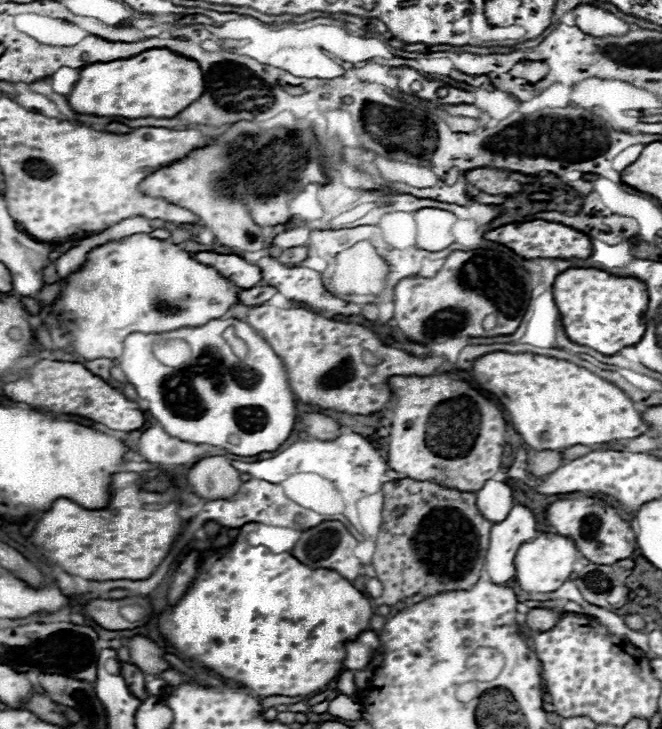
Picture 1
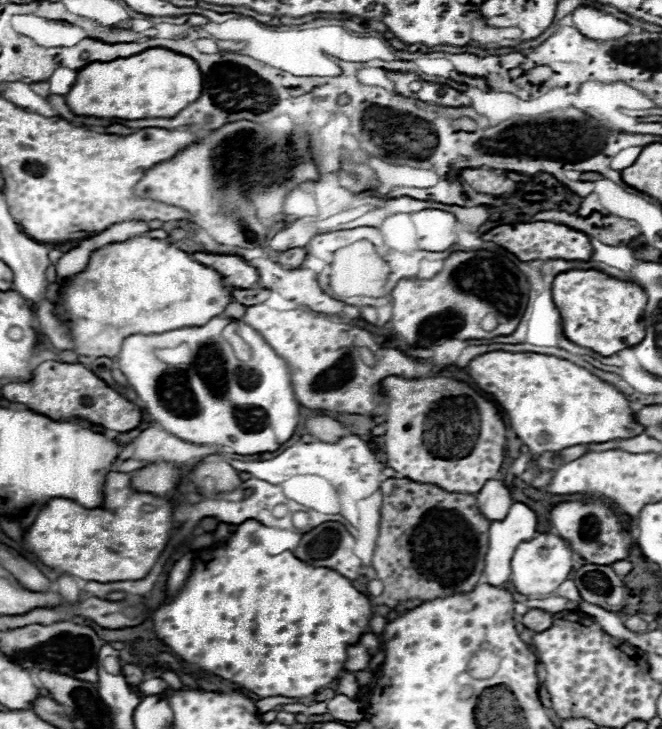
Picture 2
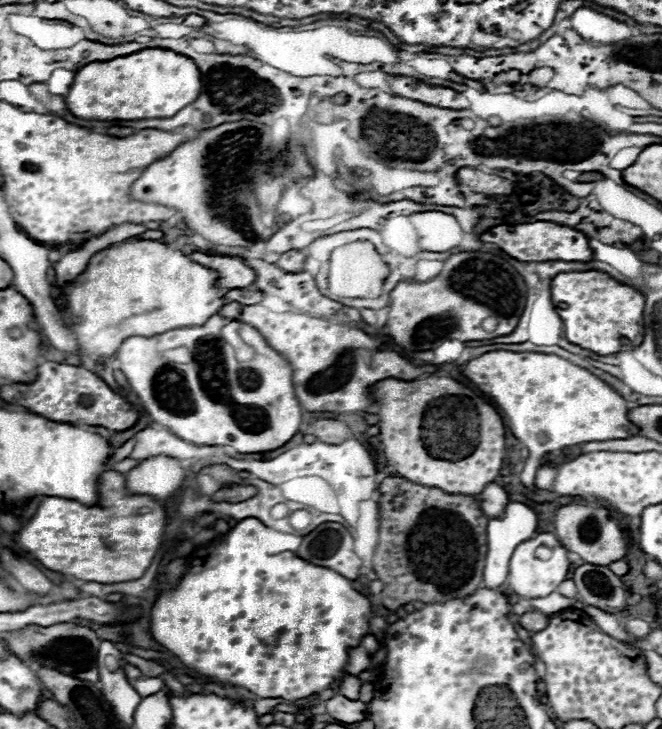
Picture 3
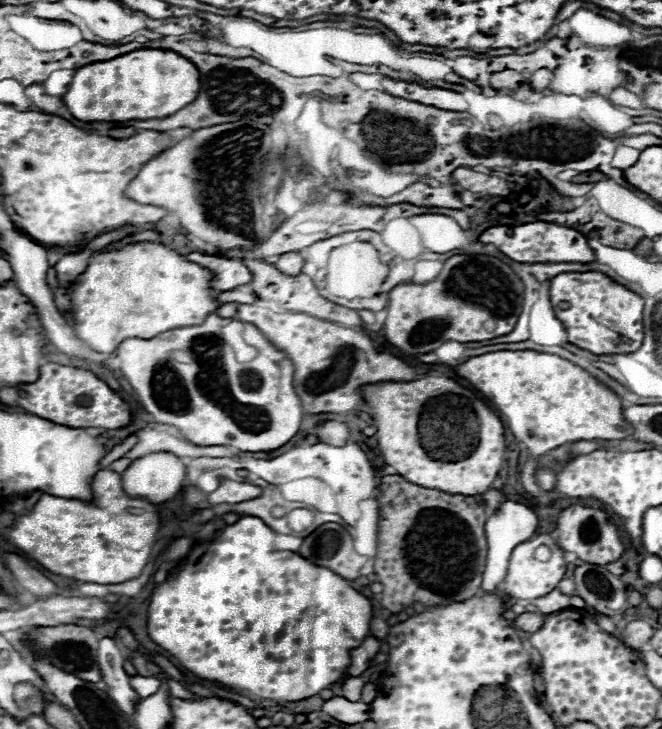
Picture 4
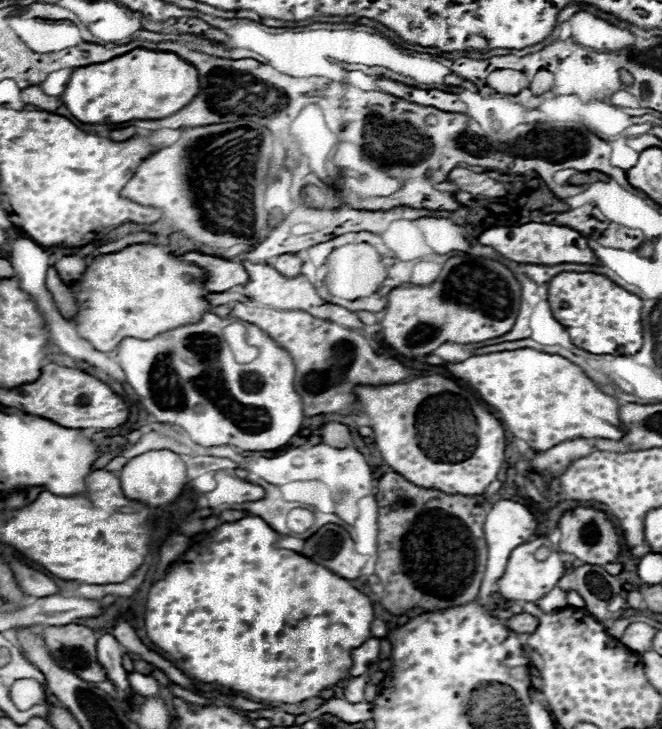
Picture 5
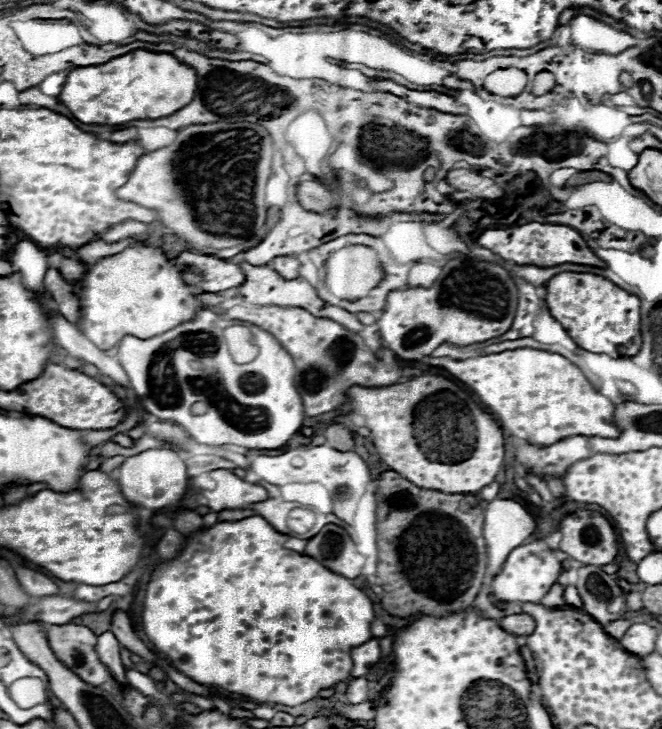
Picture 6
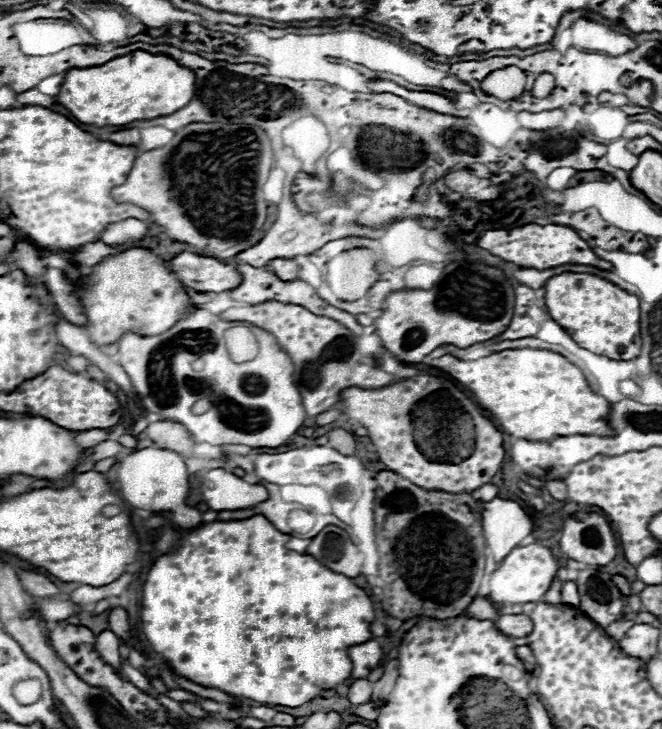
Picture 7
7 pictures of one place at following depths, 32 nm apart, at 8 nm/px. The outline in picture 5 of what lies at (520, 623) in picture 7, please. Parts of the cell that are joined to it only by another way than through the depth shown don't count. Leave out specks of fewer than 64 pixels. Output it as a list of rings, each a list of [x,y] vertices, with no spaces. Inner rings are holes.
[[[526,612],[516,614],[516,616],[506,620],[506,628],[516,632],[516,634],[532,634],[536,630],[536,626],[538,626],[538,620],[532,614],[526,614]]]

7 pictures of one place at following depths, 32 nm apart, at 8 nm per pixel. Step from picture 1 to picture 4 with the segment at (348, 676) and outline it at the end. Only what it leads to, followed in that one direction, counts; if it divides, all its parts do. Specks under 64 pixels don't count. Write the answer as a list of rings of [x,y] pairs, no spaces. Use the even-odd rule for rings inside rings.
[[[348,676],[344,680],[344,686],[342,686],[342,696],[346,700],[350,700],[350,702],[360,702],[362,700],[362,688],[364,688],[364,684],[366,682],[364,682],[362,676],[358,676],[358,678]]]

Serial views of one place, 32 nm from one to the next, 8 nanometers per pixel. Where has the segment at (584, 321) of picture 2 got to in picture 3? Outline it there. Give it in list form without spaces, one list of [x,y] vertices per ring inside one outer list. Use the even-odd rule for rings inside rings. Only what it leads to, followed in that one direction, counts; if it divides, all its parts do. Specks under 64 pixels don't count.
[[[562,272],[550,284],[552,304],[564,322],[568,342],[592,350],[594,354],[608,356],[640,346],[644,338],[644,296],[634,288],[616,282],[604,272]]]

